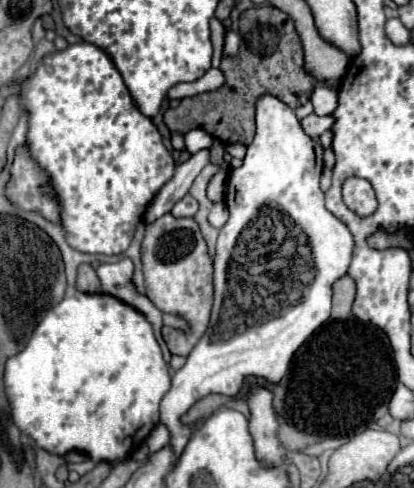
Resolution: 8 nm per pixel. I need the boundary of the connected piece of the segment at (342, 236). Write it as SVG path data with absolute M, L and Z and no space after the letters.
M261 96L259 102L257 102L257 134L255 134L255 140L249 144L247 148L247 156L243 160L243 166L241 168L233 168L229 172L229 186L235 190L233 194L233 200L229 202L229 222L221 228L221 234L219 234L219 240L217 240L217 252L215 252L215 260L213 260L213 266L215 266L215 296L213 296L213 310L211 310L211 322L209 322L209 328L205 332L205 336L197 342L197 346L193 348L193 352L187 356L187 364L175 372L173 376L173 382L171 382L171 388L169 392L163 396L161 400L161 406L159 406L159 422L163 426L167 426L169 430L169 444L171 444L171 450L175 454L175 458L181 456L185 444L189 442L189 438L193 436L195 432L195 424L183 424L181 418L189 412L189 408L205 398L207 394L225 394L229 398L235 398L241 388L243 388L243 380L249 378L249 376L255 376L255 378L263 378L267 380L269 384L277 384L289 370L289 364L291 364L291 358L293 354L297 352L297 348L323 324L327 322L329 318L329 312L331 312L331 286L337 278L345 276L347 274L347 268L349 268L349 262L351 262L351 252L353 252L353 236L351 232L347 230L347 226L337 220L327 208L325 208L325 200L323 200L323 192L319 188L319 178L321 178L321 170L323 170L323 148L311 140L303 128L301 128L301 122L297 120L295 112L283 104L281 100L277 100L275 96Z

